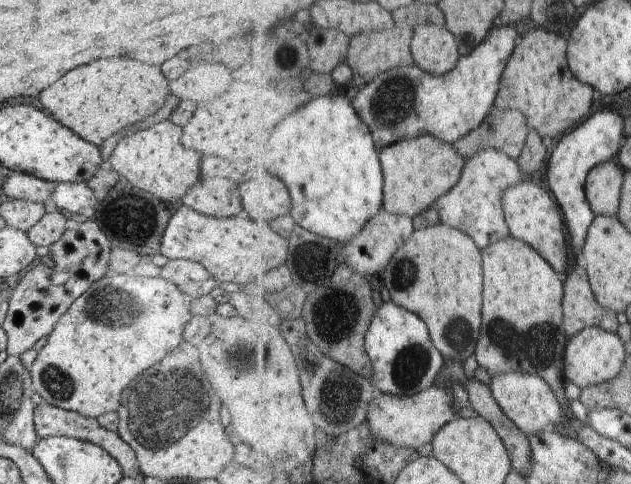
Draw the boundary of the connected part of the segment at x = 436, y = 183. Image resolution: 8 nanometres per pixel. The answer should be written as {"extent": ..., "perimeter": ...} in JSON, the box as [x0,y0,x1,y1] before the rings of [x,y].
{"extent":[382,135,469,218],"perimeter":[[[427,135],[383,149],[382,160],[387,177],[384,209],[415,218],[434,207],[445,194],[461,183],[469,159],[457,151],[455,143]]]}

